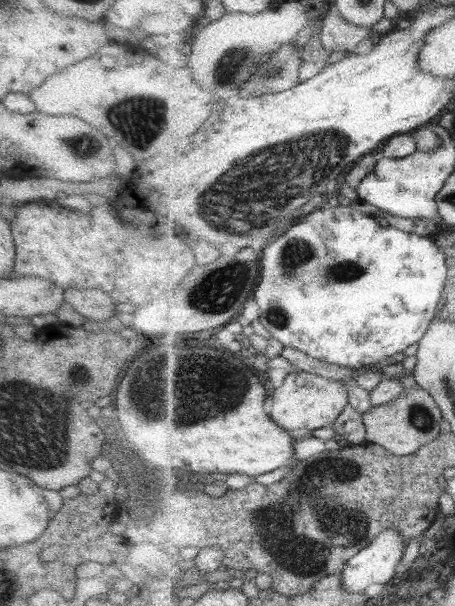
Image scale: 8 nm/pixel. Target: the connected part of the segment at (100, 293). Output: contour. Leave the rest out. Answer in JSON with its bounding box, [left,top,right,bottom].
[64,288,118,320]

